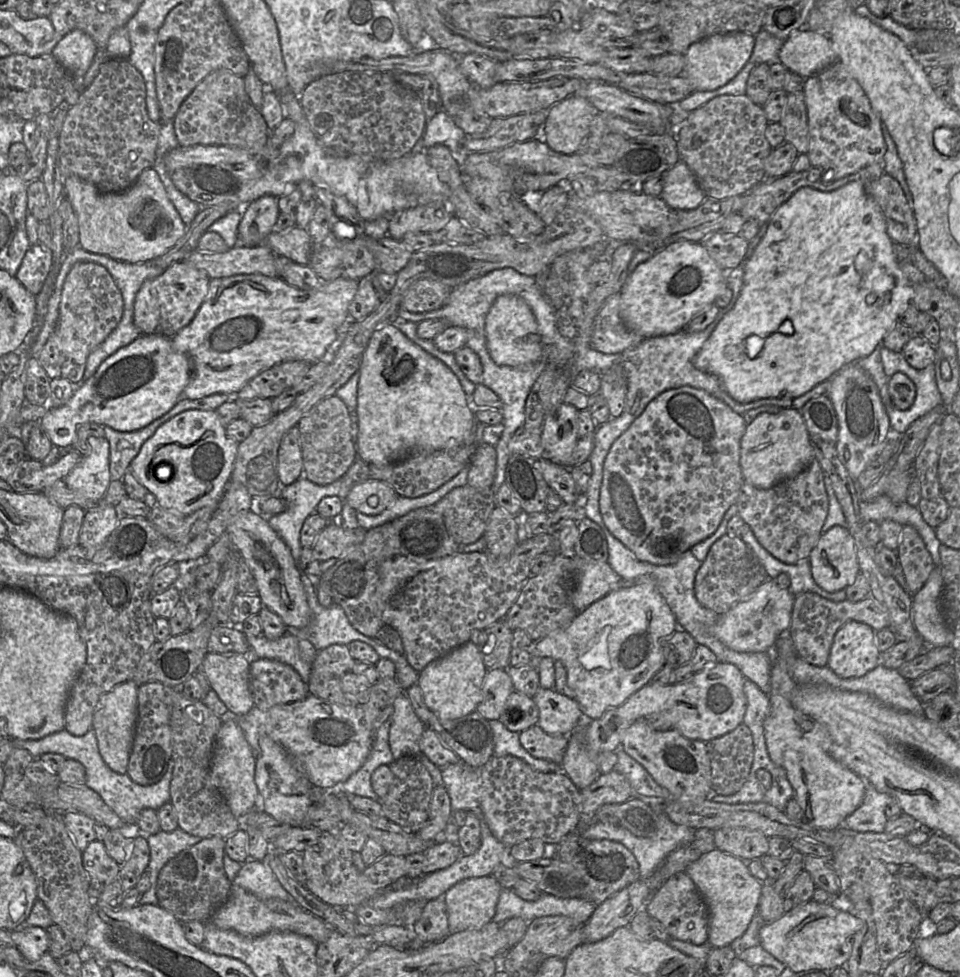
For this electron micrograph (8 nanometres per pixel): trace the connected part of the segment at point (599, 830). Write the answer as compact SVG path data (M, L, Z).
M635 795L635 797L649 805L654 810L654 812L657 813L657 832L653 837L637 837L625 828L617 827L610 823L596 821L593 821L589 826L580 828L578 831L580 831L582 837L586 839L607 839L614 842L619 842L620 844L624 845L634 855L639 865L640 878L644 879L653 873L653 871L670 852L679 847L689 845L694 839L694 832L696 829L673 823L664 811L664 802L666 802L665 800L656 799L654 797L645 797L641 795Z

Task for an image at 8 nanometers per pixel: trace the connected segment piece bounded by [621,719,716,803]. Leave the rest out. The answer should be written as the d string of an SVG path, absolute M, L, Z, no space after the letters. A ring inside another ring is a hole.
M639 719L624 732L621 748L641 764L658 785L669 791L672 800L702 803L716 794L711 787L710 761L705 742L687 739L673 728L653 730L645 719Z

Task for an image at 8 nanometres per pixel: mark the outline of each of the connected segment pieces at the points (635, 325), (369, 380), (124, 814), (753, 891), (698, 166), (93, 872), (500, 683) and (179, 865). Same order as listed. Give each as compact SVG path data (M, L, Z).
M678 240L653 253L647 261L640 263L628 274L620 292L620 316L629 329L644 338L675 334L682 330L695 314L714 303L727 286L725 271L711 258L702 241Z
M386 325L372 334L359 372L357 458L386 466L418 453L461 445L474 438L475 411L456 375L442 361L413 343L396 325Z
M91 728L82 736L74 736L66 729L49 734L40 739L12 739L14 747L27 749L34 758L44 753L54 752L79 761L86 770L86 785L97 792L103 801L127 824L136 825L138 815L144 808L157 811L165 803L171 802L170 783L172 780L174 761L170 760L162 779L153 785L143 786L135 783L127 773L119 774L110 769L104 762L98 748L96 734Z
M717 849L691 863L685 873L707 906L708 943L717 948L731 945L744 934L757 912L763 881L758 881L750 874L746 861Z
M746 93L717 96L686 114L676 129L678 152L680 160L692 171L706 198L725 199L744 195L764 180L765 162L772 151L765 136L768 123L762 106L755 104Z
M103 841L90 842L82 852L82 861L90 886L101 892L118 878L120 865L107 853Z
M507 669L488 670L482 684L481 700L476 707L476 712L488 721L498 720L513 690L513 683Z
M220 836L202 838L171 859L158 874L158 905L171 912L179 921L209 922L227 901L233 885L224 870L225 841Z

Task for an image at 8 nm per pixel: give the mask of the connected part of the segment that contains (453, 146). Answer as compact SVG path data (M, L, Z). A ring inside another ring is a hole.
M440 110L432 119L427 120L422 143L426 149L444 145L457 155L456 159L461 159L466 155L463 150L465 138L466 134L456 125L454 119L444 110Z

